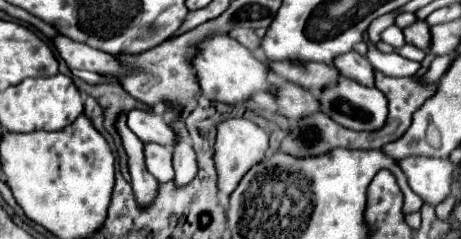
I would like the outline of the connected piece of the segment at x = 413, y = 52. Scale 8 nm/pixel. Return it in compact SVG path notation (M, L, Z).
M404 44L404 46L398 48L396 52L398 52L400 56L404 56L404 58L408 58L408 60L416 60L416 62L422 62L424 56L426 56L424 50L420 50L420 48L412 46L412 44Z

